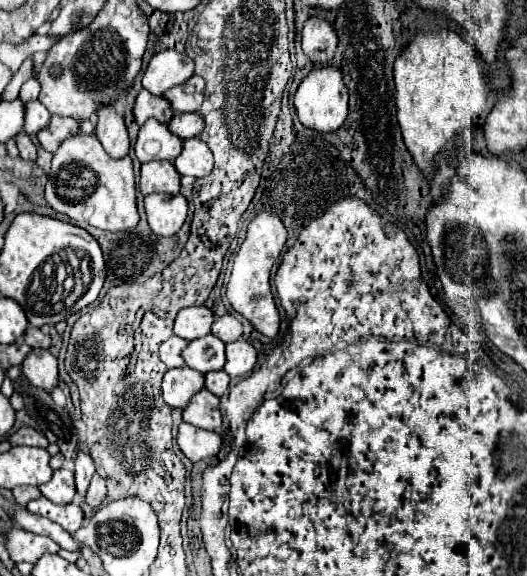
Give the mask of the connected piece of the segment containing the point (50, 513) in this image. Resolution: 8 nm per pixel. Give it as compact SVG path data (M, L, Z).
M40 497L40 499L32 501L32 503L28 503L26 509L32 511L32 513L42 515L42 517L54 521L54 523L58 523L58 525L64 527L68 533L78 531L80 525L82 525L82 519L84 519L84 513L82 513L82 509L80 509L78 505L74 505L74 503L56 505L56 503L52 503L52 501L48 501L46 497Z

